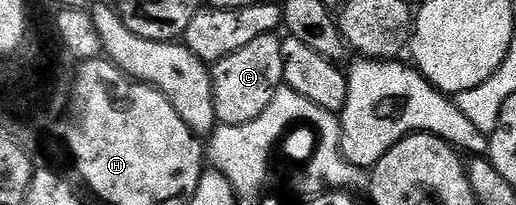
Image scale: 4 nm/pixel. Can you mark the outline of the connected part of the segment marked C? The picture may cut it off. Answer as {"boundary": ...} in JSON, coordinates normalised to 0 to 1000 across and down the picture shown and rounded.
{"boundary":[[[539,166],[490,180],[475,239],[444,259],[422,288],[409,327],[409,449],[417,478],[417,576],[432,610],[475,610],[514,532],[521,493],[550,420],[548,395],[548,190]]]}

